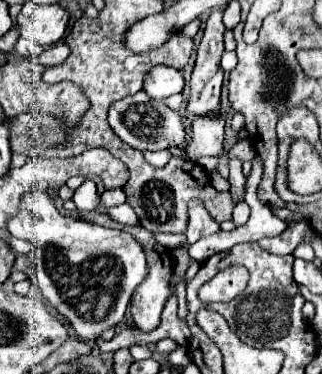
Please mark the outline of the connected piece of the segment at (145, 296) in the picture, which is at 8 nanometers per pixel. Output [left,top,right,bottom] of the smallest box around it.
[127,227,171,331]

